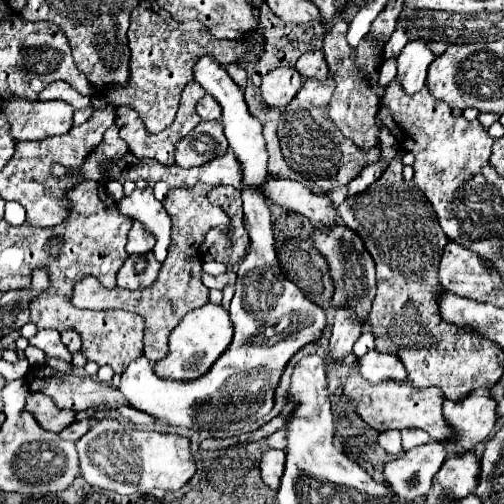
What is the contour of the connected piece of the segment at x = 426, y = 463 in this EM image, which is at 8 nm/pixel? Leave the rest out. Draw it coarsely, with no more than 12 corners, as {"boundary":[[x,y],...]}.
{"boundary":[[431,441],[385,465],[385,481],[411,503],[425,497],[449,457]]}

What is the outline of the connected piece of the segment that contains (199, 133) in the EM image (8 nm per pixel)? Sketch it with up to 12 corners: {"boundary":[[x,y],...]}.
{"boundary":[[201,121],[175,163],[199,167],[227,151],[221,121]]}

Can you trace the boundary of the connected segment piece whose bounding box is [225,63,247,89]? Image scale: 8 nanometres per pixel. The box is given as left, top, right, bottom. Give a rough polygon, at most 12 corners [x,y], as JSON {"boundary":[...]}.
{"boundary":[[231,63],[227,73],[231,79],[245,89],[247,73],[237,63]]}

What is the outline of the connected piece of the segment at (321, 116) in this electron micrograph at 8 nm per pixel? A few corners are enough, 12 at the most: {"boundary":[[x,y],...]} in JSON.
{"boundary":[[333,77],[307,79],[281,113],[289,167],[325,193],[347,185],[361,151],[329,119]]}

